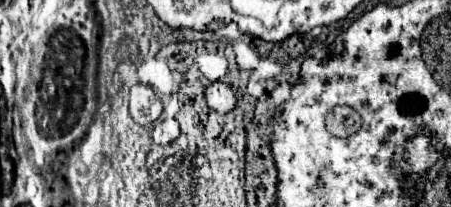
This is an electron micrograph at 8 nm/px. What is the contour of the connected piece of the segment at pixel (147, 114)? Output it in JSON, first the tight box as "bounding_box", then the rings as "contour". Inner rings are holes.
{"bounding_box":[130,85,162,125],"contour":[[[148,85],[130,89],[130,115],[138,125],[152,125],[162,113],[160,97]]]}

